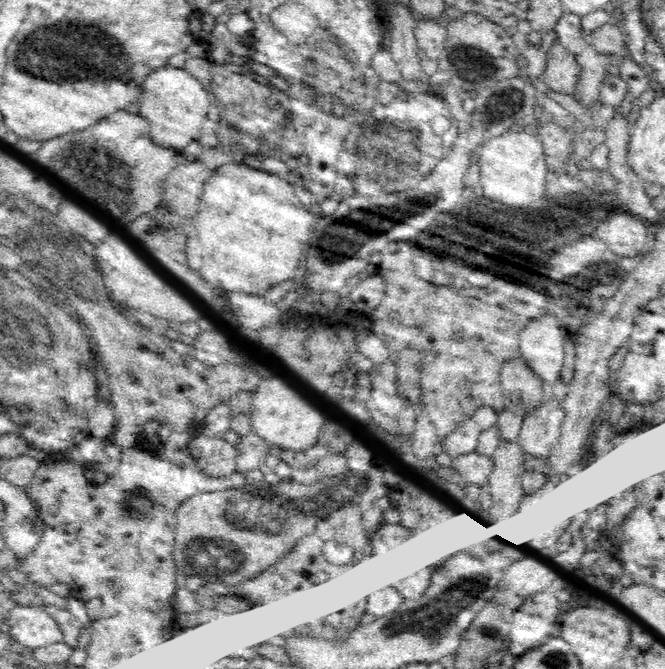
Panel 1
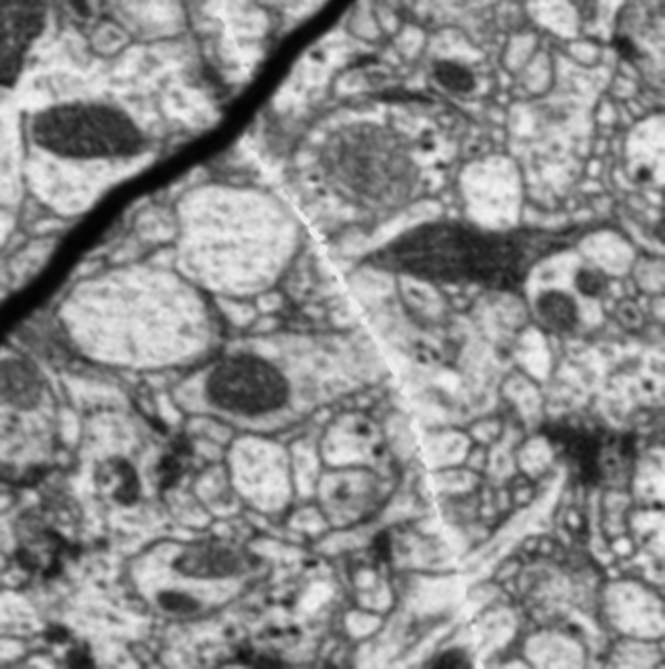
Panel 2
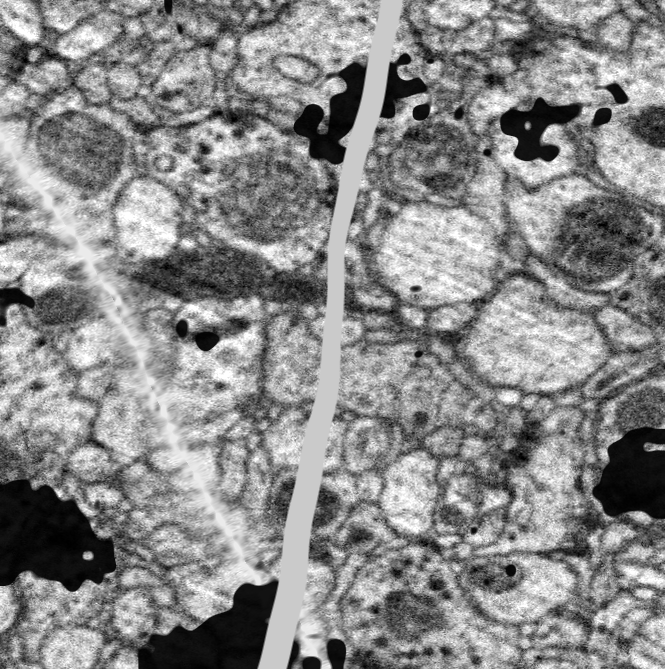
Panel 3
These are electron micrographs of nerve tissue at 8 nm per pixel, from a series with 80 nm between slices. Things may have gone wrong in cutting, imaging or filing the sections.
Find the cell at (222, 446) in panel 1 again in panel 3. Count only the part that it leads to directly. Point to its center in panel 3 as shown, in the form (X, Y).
(490, 525)

